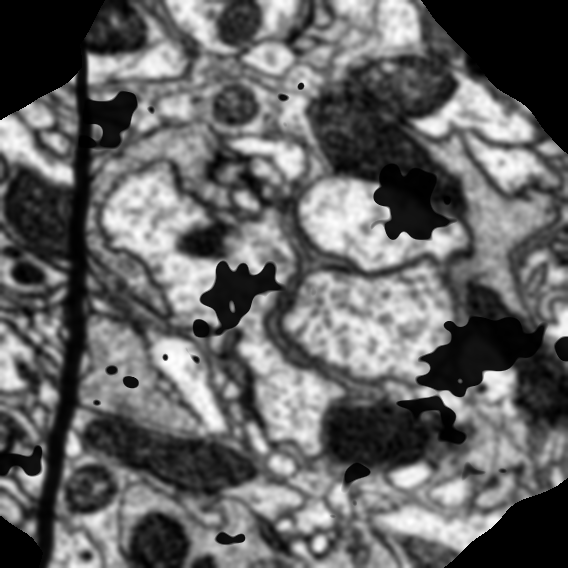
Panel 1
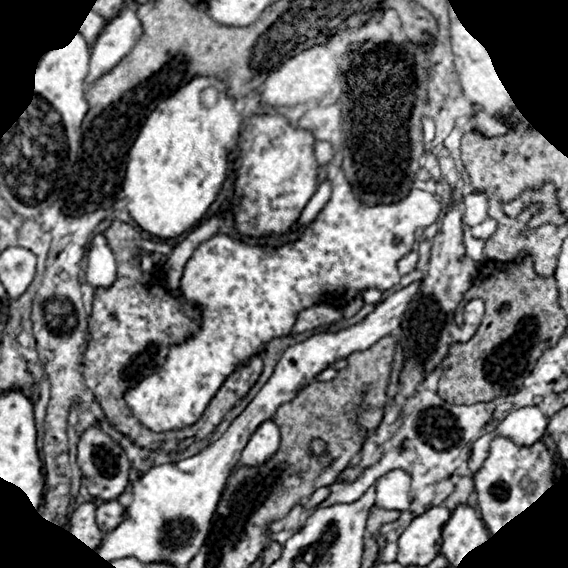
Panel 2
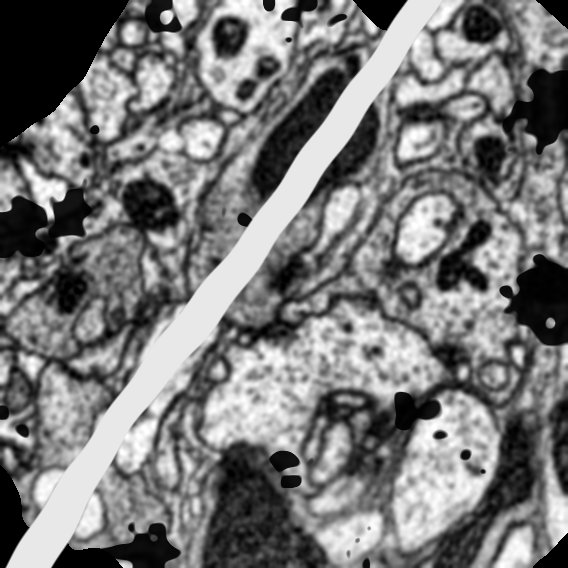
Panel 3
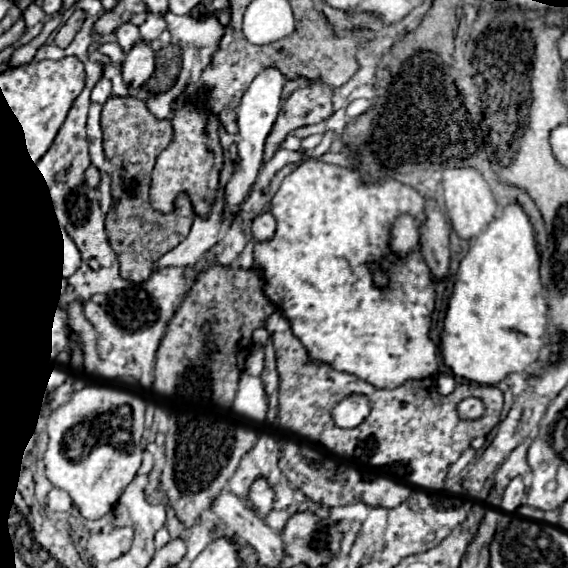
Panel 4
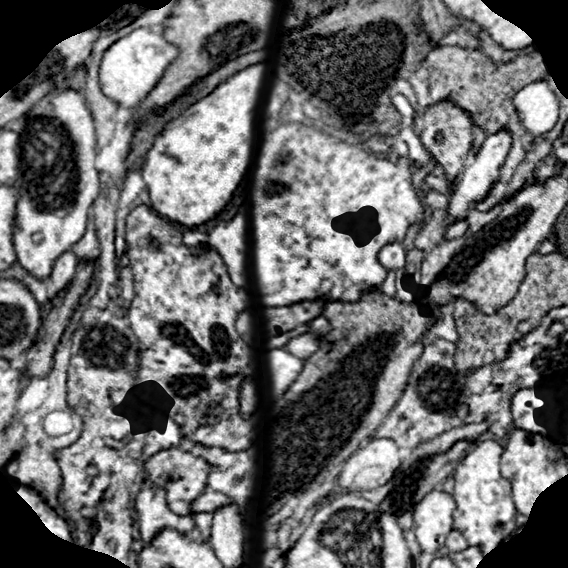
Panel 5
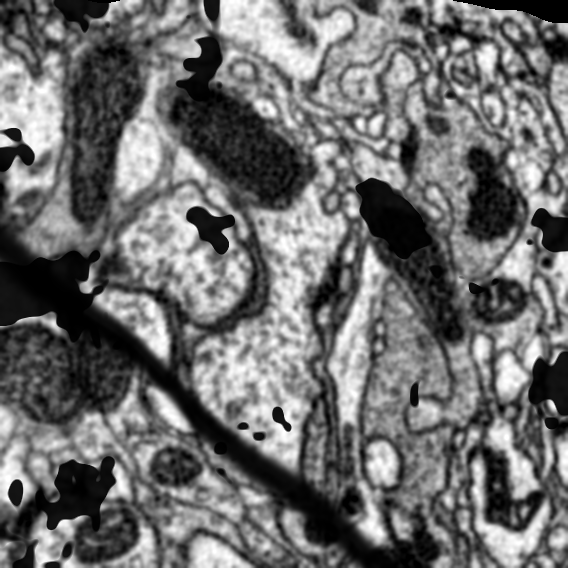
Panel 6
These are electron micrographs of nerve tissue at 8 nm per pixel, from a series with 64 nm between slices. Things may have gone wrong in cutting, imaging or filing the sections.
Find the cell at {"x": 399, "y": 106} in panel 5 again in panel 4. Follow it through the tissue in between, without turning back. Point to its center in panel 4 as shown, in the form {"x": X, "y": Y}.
{"x": 358, "y": 106}

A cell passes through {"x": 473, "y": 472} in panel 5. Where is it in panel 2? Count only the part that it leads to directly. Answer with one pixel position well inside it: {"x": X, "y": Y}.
{"x": 467, "y": 544}

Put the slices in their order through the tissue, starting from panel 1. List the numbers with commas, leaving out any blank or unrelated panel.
1, 6, 2, 3, 4, 5

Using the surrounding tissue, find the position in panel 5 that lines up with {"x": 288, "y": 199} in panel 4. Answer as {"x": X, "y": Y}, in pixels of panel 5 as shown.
{"x": 396, "y": 219}

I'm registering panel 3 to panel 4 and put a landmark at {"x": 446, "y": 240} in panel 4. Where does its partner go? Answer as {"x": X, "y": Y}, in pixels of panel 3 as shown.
{"x": 368, "y": 486}

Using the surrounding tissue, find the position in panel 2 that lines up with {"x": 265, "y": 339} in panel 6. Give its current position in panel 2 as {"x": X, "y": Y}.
{"x": 260, "y": 287}

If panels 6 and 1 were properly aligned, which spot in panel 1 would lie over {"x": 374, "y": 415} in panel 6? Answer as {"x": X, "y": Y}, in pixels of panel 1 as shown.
{"x": 113, "y": 333}

